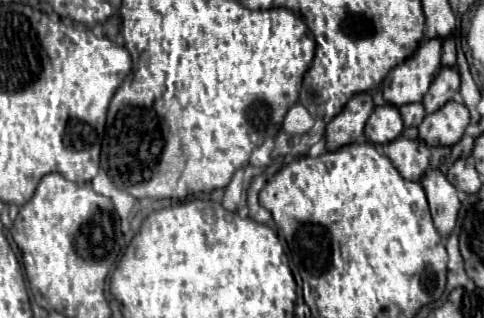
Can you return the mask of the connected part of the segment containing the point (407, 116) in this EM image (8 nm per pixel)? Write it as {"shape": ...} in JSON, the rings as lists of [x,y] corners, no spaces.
{"shape":[[[410,103],[410,105],[402,105],[400,109],[400,117],[404,121],[404,127],[418,127],[424,119],[424,107],[422,103]]]}

